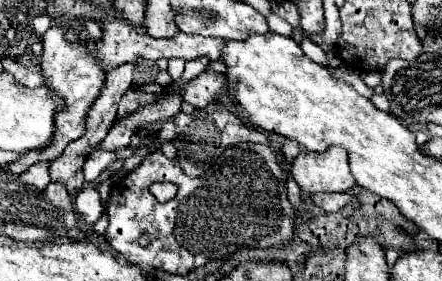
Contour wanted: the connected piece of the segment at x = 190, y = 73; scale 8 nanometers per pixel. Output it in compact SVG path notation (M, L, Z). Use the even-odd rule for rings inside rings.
M200 58L200 60L190 60L190 62L186 62L186 70L184 70L182 78L180 78L176 84L180 84L180 82L190 82L194 76L202 74L208 64L210 64L208 58Z

